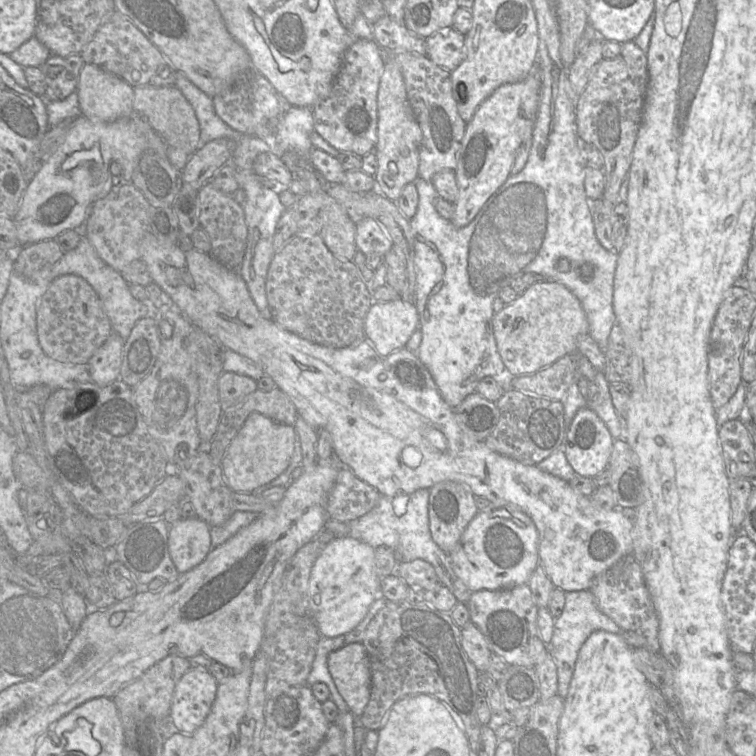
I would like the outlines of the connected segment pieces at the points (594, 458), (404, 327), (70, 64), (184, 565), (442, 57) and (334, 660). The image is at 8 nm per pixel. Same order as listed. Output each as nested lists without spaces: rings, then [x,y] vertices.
[[[584,407],[575,414],[562,449],[576,474],[593,478],[607,469],[613,443],[605,423],[592,409]]]
[[[410,298],[374,302],[364,323],[365,339],[382,356],[403,349],[419,328],[420,318]]]
[[[81,54],[66,57],[51,55],[40,66],[45,77],[45,101],[60,101],[76,91],[80,71],[85,64]]]
[[[198,517],[169,524],[168,549],[179,574],[191,570],[212,549],[210,526]]]
[[[452,27],[428,36],[425,44],[426,56],[449,72],[456,69],[464,59],[465,35]]]
[[[361,642],[345,644],[330,653],[328,670],[350,712],[360,717],[370,699],[371,668]]]

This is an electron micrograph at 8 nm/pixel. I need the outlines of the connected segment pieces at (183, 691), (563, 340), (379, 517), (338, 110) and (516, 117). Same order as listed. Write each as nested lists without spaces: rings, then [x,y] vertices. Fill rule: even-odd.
[[[189,669],[177,683],[171,700],[169,720],[174,731],[191,733],[208,716],[218,682],[207,669]]]
[[[544,280],[529,286],[524,292],[520,294],[520,296],[515,301],[506,304],[502,310],[494,314],[493,333],[498,353],[505,368],[507,369],[511,376],[517,377],[521,375],[534,374],[540,371],[541,369],[550,366],[551,364],[553,364],[554,362],[568,354],[578,353],[577,352],[578,339],[581,335],[588,334],[588,321],[580,301],[566,286],[555,281]]]
[[[420,489],[410,495],[400,495],[394,498],[381,496],[376,506],[364,516],[349,524],[349,536],[360,540],[371,547],[386,546],[391,548],[399,562],[411,562],[421,559],[431,564],[439,582],[450,590],[457,601],[466,604],[472,592],[455,574],[452,562],[432,539],[428,518],[429,489]]]
[[[355,39],[342,56],[330,93],[311,108],[314,131],[331,146],[361,157],[373,152],[377,141],[377,93],[386,58],[374,40]]]
[[[537,66],[523,80],[499,86],[476,110],[467,123],[457,152],[456,175],[459,195],[451,223],[458,228],[468,225],[487,200],[510,176],[521,144],[532,138],[540,104],[541,80]]]

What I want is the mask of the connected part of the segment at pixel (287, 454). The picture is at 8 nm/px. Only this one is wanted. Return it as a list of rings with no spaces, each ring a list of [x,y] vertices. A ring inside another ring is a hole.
[[[258,412],[251,413],[231,440],[220,462],[225,484],[237,493],[253,492],[272,481],[288,467],[295,448],[292,425],[276,422]]]

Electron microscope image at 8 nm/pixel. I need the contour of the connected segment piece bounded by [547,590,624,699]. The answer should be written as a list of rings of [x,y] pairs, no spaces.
[[[589,590],[565,592],[564,609],[561,615],[555,618],[552,639],[549,644],[547,644],[549,656],[557,668],[557,694],[563,699],[565,699],[568,694],[578,652],[590,634],[597,630],[617,634],[624,629],[617,626],[598,608],[595,598]]]

